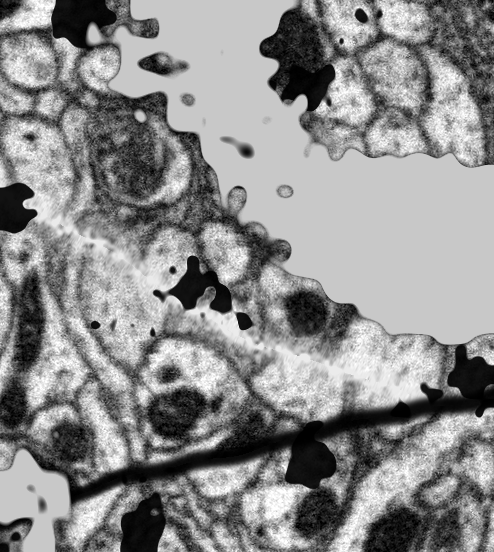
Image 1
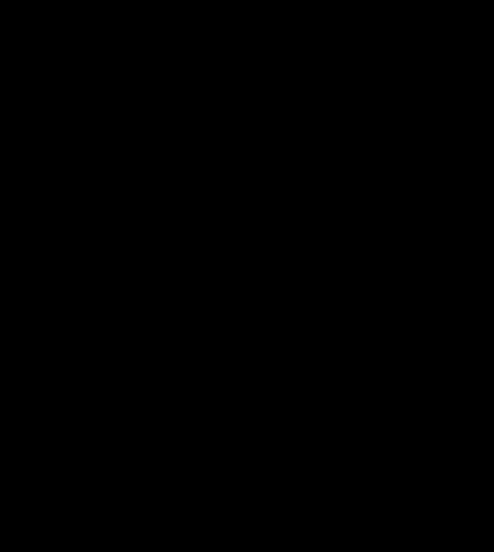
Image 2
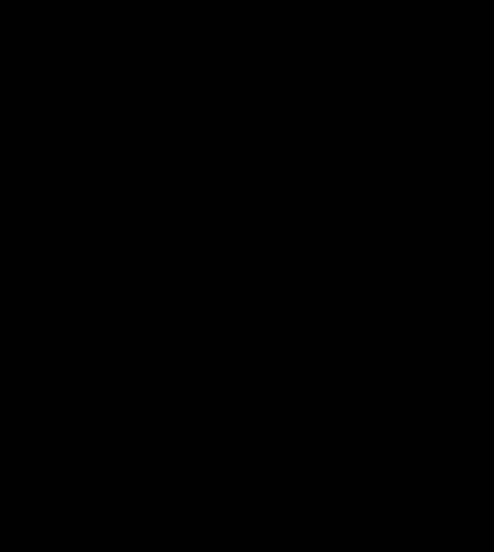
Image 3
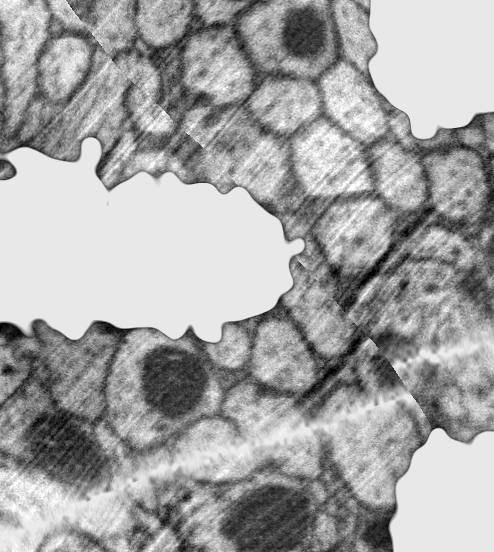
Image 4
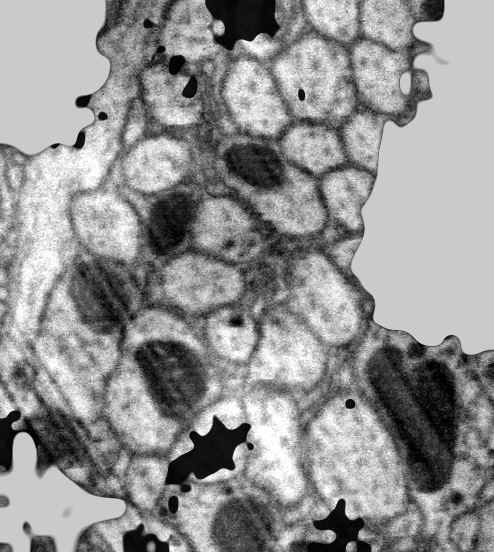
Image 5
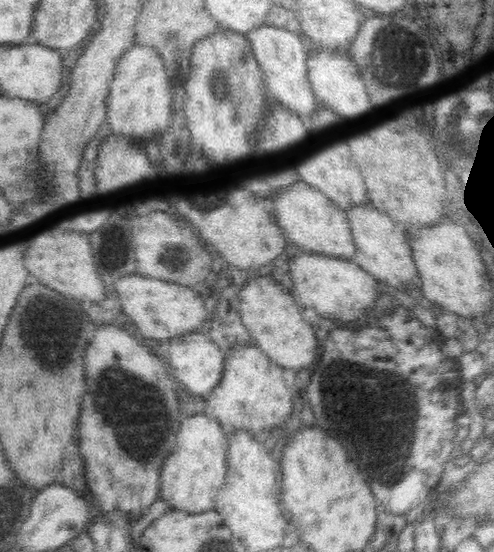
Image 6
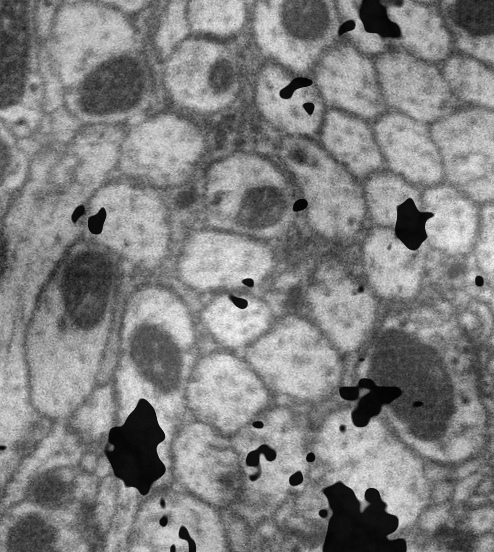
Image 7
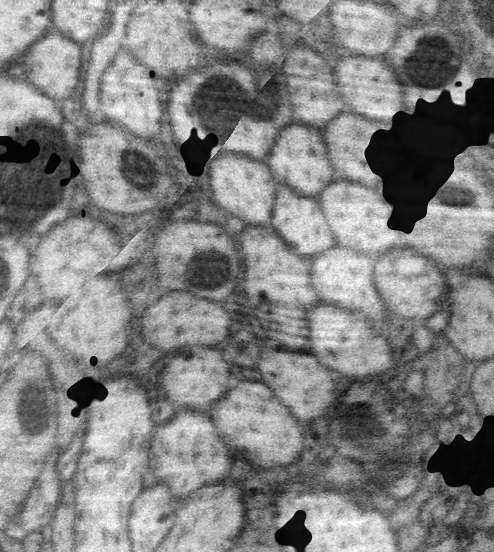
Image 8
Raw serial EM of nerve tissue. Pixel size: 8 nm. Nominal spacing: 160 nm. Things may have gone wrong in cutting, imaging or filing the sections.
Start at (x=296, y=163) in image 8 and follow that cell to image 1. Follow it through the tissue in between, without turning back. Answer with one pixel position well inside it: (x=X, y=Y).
(x=286, y=39)

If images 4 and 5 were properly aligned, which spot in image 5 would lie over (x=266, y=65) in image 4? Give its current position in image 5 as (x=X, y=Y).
(x=285, y=96)

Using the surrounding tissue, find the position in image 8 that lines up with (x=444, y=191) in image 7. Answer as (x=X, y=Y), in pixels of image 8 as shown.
(x=391, y=243)

